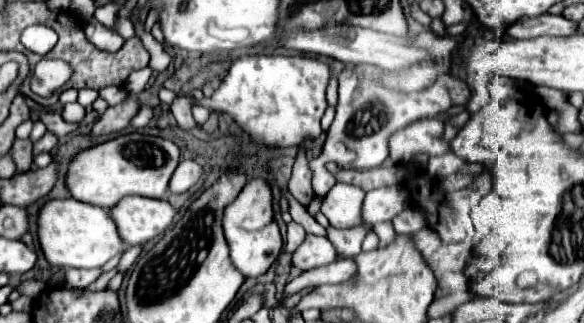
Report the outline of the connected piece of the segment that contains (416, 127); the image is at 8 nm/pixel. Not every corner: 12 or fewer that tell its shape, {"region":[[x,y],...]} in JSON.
{"region":[[442,118],[416,120],[390,136],[390,158],[444,154]]}

